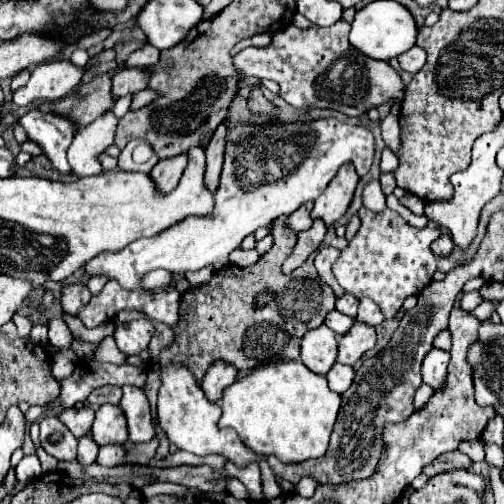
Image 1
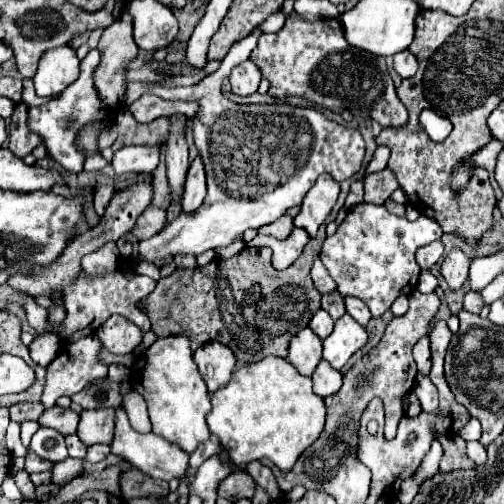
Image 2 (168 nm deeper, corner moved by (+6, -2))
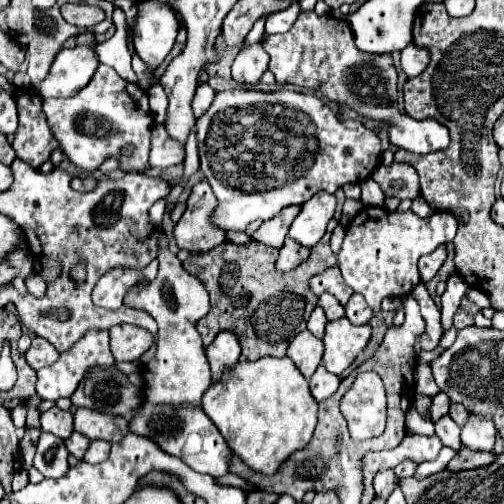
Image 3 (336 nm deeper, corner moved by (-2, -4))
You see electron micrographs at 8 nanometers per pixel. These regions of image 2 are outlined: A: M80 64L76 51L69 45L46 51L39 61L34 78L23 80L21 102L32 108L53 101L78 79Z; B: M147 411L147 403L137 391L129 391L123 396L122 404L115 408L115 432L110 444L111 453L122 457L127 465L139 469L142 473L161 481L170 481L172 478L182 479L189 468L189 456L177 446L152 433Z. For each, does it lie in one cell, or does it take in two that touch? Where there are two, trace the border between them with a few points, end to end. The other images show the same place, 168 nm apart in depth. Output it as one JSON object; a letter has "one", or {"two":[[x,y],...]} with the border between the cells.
{"A":{"two":[[33,78],[32,84],[38,95],[55,96]]},"B":{"two":[[123,403],[132,427],[142,433],[151,433]]}}

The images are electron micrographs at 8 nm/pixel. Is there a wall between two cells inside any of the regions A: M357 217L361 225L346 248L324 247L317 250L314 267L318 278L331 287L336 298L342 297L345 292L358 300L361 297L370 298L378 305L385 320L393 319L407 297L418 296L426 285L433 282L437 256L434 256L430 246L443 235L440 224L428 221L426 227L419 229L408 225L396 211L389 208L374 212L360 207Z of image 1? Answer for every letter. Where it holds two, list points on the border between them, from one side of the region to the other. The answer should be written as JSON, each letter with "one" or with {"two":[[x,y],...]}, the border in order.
{"A":{"two":[[340,250],[339,255],[331,265],[331,271],[345,291]]}}

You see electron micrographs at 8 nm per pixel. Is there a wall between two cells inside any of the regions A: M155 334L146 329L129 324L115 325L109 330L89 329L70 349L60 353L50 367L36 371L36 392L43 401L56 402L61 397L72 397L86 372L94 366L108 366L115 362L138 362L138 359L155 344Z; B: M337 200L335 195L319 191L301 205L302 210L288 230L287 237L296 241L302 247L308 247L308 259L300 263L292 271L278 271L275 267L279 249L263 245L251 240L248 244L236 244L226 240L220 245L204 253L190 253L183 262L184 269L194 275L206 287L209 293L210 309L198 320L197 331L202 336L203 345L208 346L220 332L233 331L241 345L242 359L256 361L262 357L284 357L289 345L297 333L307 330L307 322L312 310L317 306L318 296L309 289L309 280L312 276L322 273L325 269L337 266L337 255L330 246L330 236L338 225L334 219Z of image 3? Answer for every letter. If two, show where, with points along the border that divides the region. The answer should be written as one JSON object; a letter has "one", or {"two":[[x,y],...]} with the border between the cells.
{"A":{"two":[[109,330],[109,351],[115,361]]},"B":{"two":[[333,218],[325,226],[324,234],[310,249]]}}

